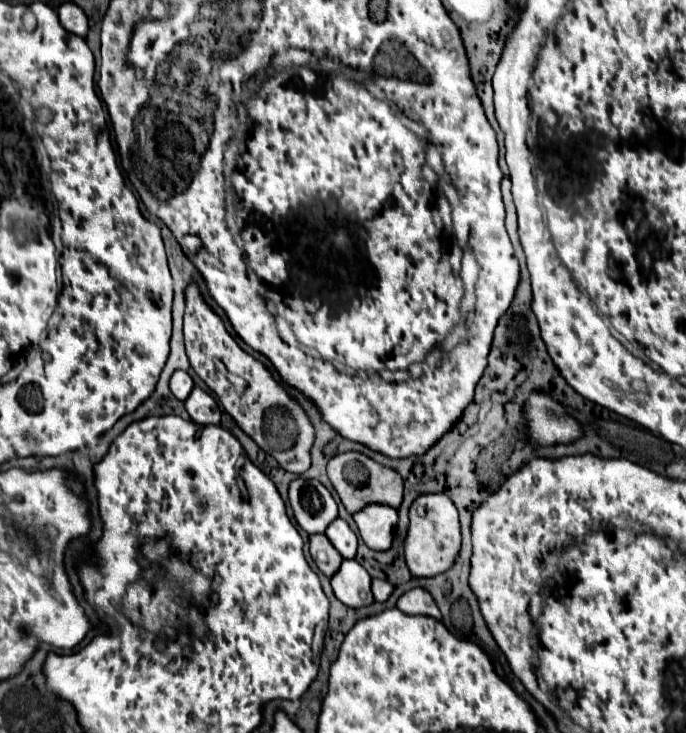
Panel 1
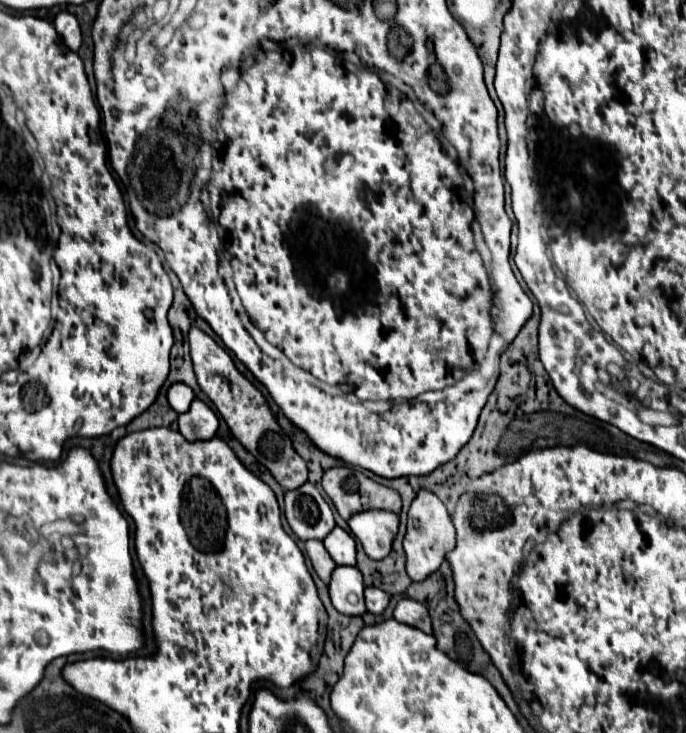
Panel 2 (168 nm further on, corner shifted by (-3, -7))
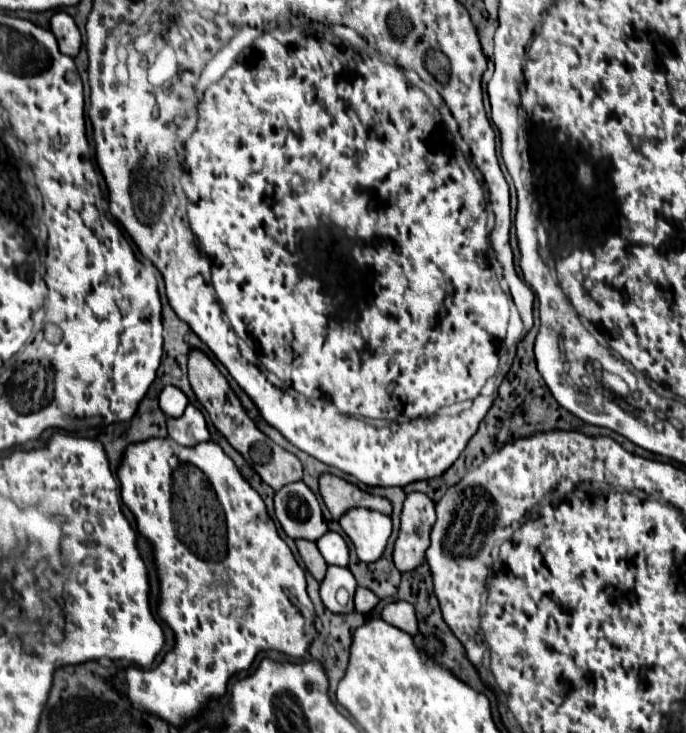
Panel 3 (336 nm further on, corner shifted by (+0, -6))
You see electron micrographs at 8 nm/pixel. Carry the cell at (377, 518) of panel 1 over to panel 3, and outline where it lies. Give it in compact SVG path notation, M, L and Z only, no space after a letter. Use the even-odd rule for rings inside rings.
M352 508L340 520L342 530L354 542L356 554L362 562L370 564L382 556L386 542L392 534L392 520L368 508Z

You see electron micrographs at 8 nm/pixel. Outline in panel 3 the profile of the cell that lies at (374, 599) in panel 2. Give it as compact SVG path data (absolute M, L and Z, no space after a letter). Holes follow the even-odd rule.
M358 588L358 590L356 590L354 604L356 604L356 612L368 614L368 612L372 612L372 608L378 604L378 596L374 596L374 592L370 592L370 590L366 590L366 588Z

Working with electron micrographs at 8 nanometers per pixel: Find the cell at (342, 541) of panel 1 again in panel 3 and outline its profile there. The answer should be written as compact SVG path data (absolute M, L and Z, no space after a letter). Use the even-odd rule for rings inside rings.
M328 532L316 542L316 546L318 546L320 554L324 556L326 564L348 566L348 546L340 534Z

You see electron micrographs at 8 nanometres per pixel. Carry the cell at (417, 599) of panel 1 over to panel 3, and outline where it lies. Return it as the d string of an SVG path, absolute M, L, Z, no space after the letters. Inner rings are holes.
M402 600L390 602L388 606L384 606L380 618L396 628L400 628L402 632L408 632L410 636L414 636L414 632L418 630L418 622L414 616L414 608Z

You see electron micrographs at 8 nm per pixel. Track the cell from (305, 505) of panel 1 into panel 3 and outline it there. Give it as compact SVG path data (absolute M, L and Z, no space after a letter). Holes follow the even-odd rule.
M304 482L284 486L274 496L274 514L282 530L292 536L324 536L328 526L322 518L314 492Z

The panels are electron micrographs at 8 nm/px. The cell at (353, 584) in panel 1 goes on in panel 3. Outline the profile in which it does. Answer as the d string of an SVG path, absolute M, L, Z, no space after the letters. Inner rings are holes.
M328 566L328 572L326 572L326 578L322 580L320 584L320 598L324 602L324 606L330 610L330 612L352 612L354 610L354 604L352 604L352 598L354 598L354 592L356 592L356 580L352 576L352 572L348 568L338 568L338 566ZM338 588L344 588L348 594L350 594L350 600L346 606L340 606L336 602L336 590Z

